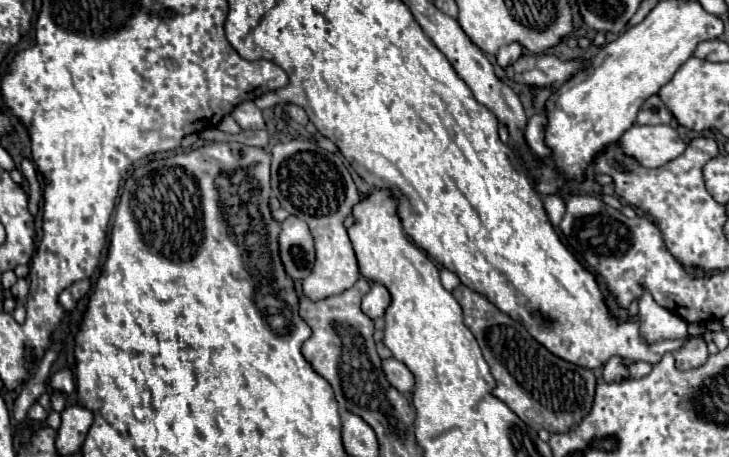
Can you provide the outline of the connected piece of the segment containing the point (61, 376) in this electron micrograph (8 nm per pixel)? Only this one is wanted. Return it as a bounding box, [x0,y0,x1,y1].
[50,369,75,394]

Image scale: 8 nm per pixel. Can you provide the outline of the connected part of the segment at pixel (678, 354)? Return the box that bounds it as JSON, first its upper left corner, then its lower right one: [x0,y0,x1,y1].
[674,336,708,370]

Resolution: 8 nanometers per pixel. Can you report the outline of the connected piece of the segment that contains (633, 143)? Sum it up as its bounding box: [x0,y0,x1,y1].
[620,124,686,168]

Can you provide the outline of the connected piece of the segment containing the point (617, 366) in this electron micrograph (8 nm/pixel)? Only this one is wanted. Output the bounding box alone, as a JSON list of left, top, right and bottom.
[604,356,628,382]

